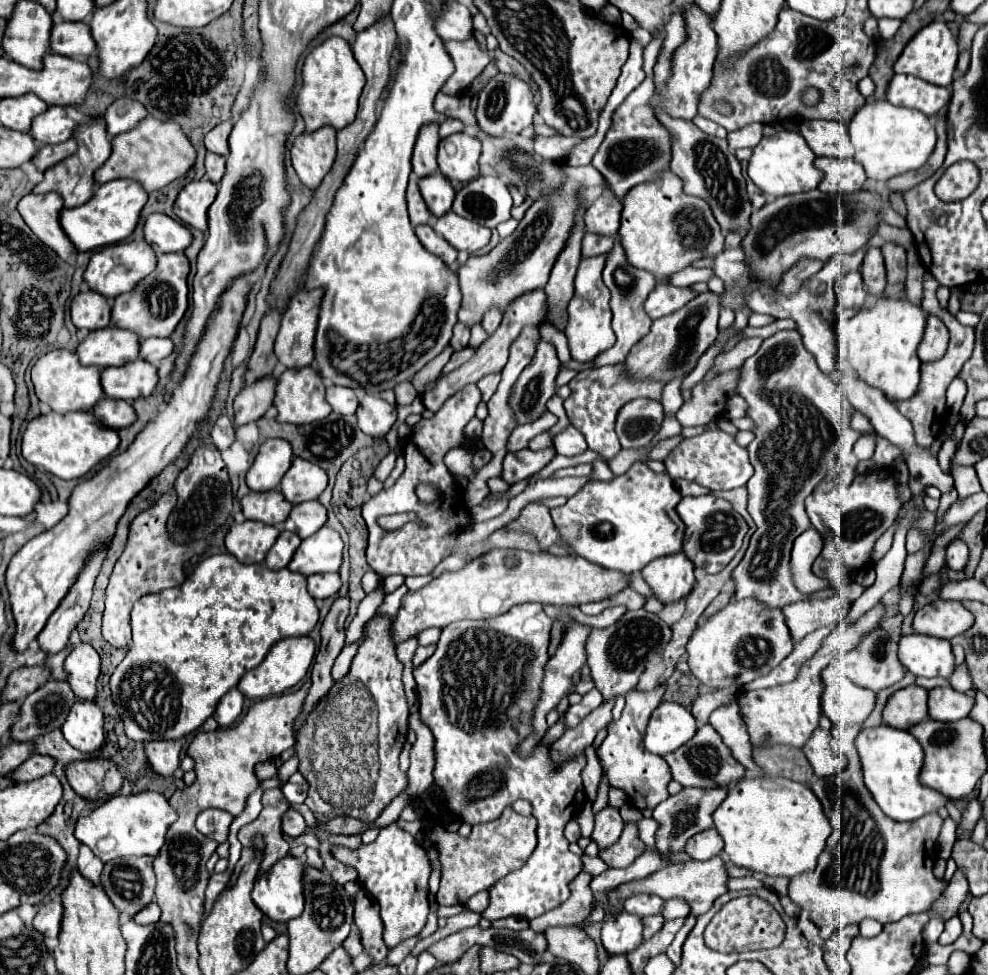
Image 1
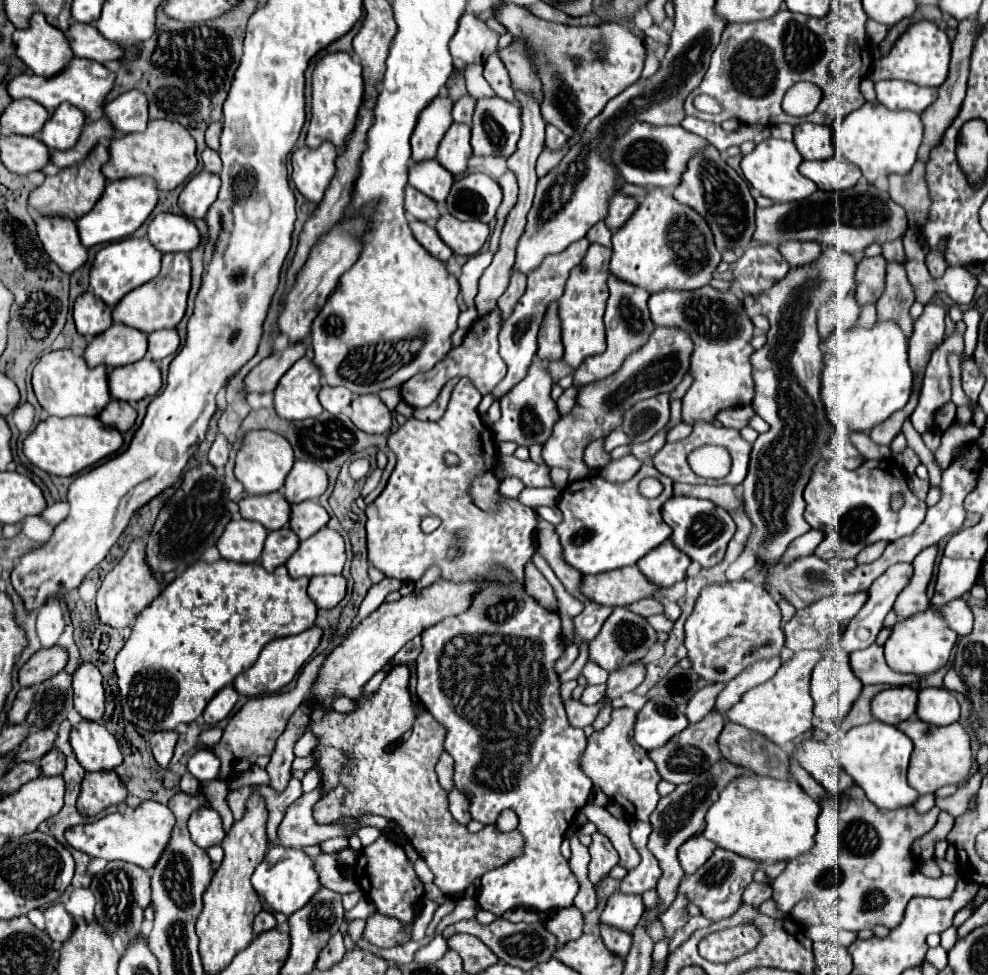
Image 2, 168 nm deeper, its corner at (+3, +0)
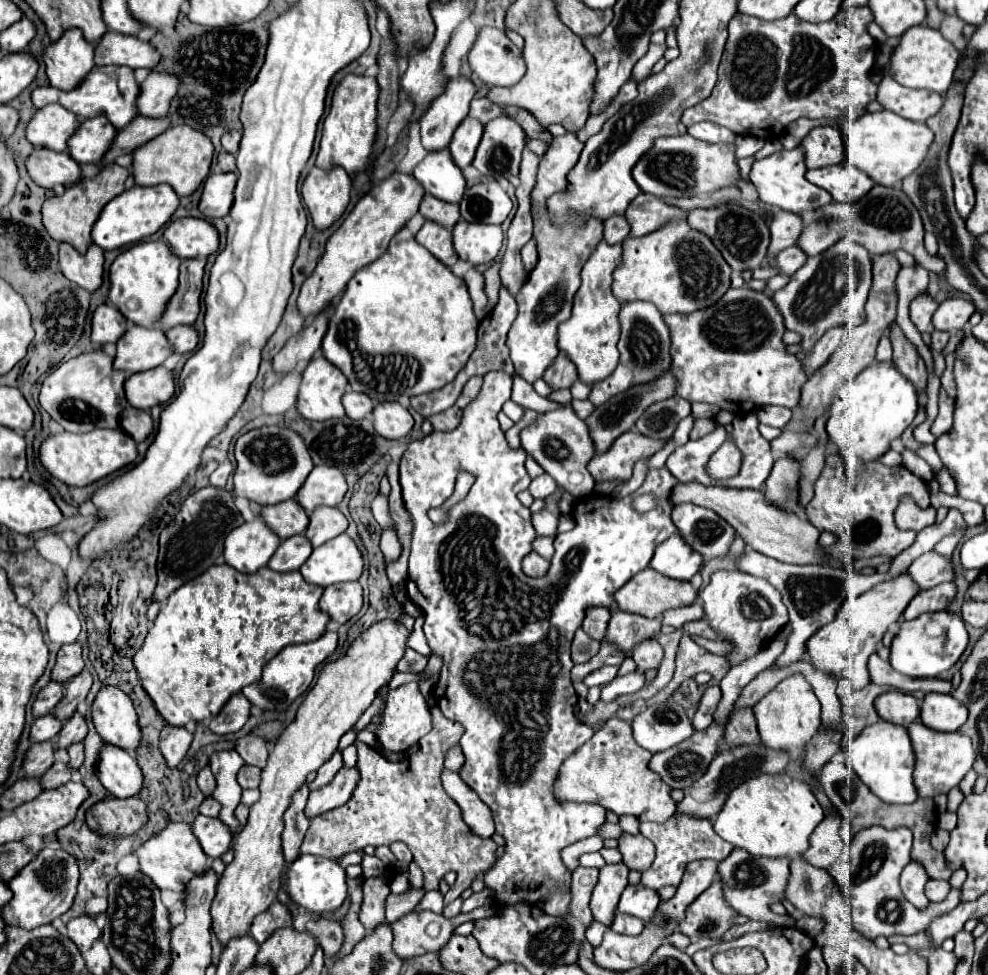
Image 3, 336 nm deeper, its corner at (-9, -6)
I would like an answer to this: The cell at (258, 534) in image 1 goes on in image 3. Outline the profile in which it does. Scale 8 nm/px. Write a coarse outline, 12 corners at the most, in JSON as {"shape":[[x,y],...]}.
{"shape":[[262,519],[228,533],[224,557],[240,573],[266,567],[280,537]]}

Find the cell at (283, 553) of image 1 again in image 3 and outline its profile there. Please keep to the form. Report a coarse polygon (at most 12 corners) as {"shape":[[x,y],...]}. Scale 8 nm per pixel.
{"shape":[[304,535],[280,543],[268,567],[298,571],[312,553]]}

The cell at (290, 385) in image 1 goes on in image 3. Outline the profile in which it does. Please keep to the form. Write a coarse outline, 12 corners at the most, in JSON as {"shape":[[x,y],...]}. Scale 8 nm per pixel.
{"shape":[[324,357],[302,373],[298,413],[344,417],[344,373]]}

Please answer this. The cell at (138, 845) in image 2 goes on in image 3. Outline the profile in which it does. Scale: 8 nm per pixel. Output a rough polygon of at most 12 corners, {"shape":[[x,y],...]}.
{"shape":[[168,823],[134,849],[140,871],[182,893],[206,869],[188,823]]}

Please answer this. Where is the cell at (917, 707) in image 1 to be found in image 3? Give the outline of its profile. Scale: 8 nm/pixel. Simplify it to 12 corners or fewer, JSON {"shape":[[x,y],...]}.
{"shape":[[888,691],[876,699],[884,721],[908,727],[920,705],[910,693]]}

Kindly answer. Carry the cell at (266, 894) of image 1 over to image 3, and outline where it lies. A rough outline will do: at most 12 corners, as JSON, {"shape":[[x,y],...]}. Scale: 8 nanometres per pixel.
{"shape":[[298,855],[282,889],[322,915],[346,899],[346,873],[332,859]]}

